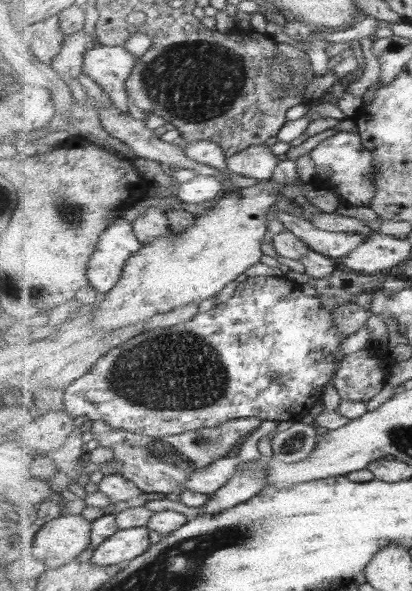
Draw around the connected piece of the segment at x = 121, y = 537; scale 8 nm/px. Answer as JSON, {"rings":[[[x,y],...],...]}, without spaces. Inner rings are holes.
{"rings":[[[146,526],[121,529],[105,540],[90,558],[95,565],[117,565],[130,563],[136,557],[148,552],[152,546],[149,541],[149,528]]]}

